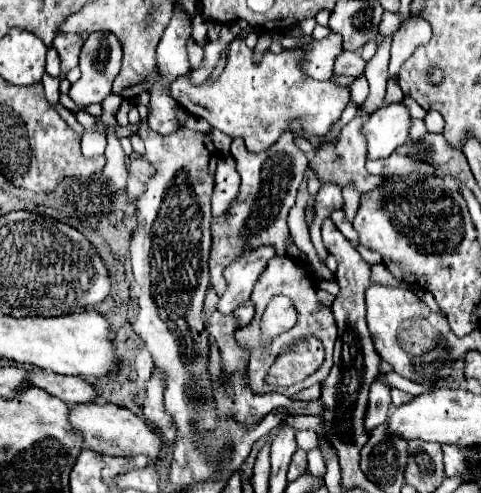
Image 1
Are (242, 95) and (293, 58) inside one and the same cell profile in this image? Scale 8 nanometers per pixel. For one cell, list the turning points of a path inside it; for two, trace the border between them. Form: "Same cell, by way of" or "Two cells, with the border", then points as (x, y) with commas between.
Same cell, by way of (265, 92)

